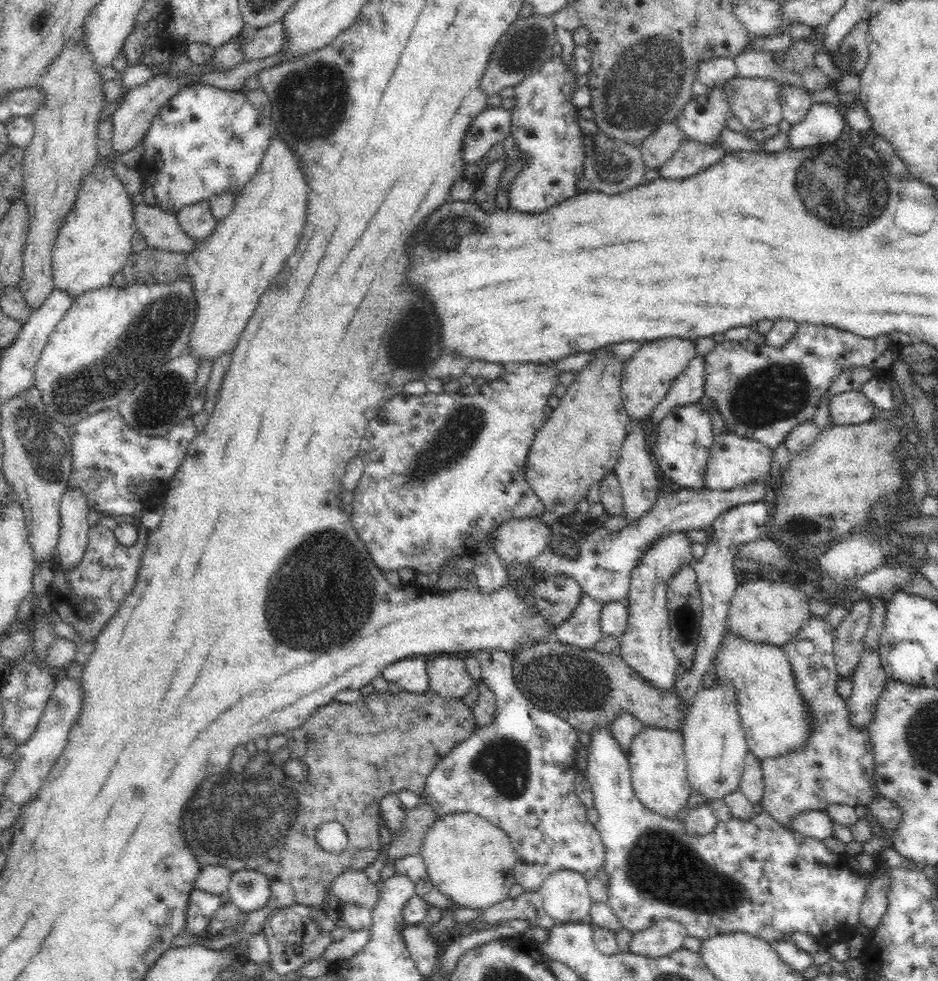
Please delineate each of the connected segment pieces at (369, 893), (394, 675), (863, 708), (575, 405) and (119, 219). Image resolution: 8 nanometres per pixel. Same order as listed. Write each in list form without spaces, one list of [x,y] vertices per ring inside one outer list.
[[[346,870],[332,880],[331,893],[336,894],[344,905],[357,904],[372,910],[378,904],[379,887],[364,870]]]
[[[408,657],[396,661],[386,666],[381,673],[385,680],[396,682],[408,692],[421,693],[429,690],[426,657]]]
[[[869,650],[862,652],[862,658],[860,658],[860,662],[858,662],[851,680],[853,683],[853,693],[845,700],[849,712],[849,725],[851,728],[855,728],[855,730],[865,730],[872,724],[879,696],[882,694],[882,690],[884,690],[884,685],[890,680],[883,671],[881,657],[878,655],[878,652],[870,652]]]
[[[603,348],[594,351],[596,360],[567,386],[557,408],[536,431],[526,456],[526,485],[558,519],[574,512],[589,490],[615,469],[630,418],[619,389],[625,361],[616,360]]]
[[[108,157],[98,158],[97,166],[94,166],[92,174],[82,182],[82,186],[78,186],[80,192],[78,192],[74,208],[66,216],[52,250],[51,284],[53,288],[67,294],[69,299],[74,301],[90,290],[108,288],[114,276],[123,272],[124,264],[132,254],[131,242],[135,233],[131,215],[133,206],[131,206],[130,195],[126,193],[122,183],[114,175],[112,165],[106,165],[109,164],[107,160]]]

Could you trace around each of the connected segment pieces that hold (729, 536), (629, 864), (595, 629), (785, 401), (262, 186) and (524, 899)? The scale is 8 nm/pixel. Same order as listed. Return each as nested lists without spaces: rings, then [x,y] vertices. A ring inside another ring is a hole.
[[[758,502],[740,504],[722,512],[711,525],[717,537],[715,542],[704,544],[705,555],[699,561],[694,560],[692,562],[701,591],[703,611],[701,612],[698,642],[694,649],[693,659],[687,671],[678,675],[673,690],[679,702],[681,716],[685,716],[689,712],[689,706],[696,693],[704,687],[704,674],[711,670],[712,662],[718,654],[718,648],[722,646],[725,634],[725,618],[730,608],[730,600],[734,597],[739,585],[736,582],[737,575],[735,575],[733,565],[737,548],[741,544],[763,538],[764,532],[766,532],[765,522],[769,518],[766,511],[767,507],[766,503]]]
[[[600,728],[590,735],[592,736],[592,744],[588,748],[588,767],[585,772],[585,777],[591,786],[593,794],[593,802],[598,813],[599,820],[595,824],[595,829],[600,835],[603,847],[605,848],[605,861],[602,868],[606,871],[608,876],[607,882],[607,903],[612,909],[614,916],[618,919],[619,925],[622,930],[634,933],[646,928],[650,928],[653,924],[662,920],[673,920],[679,922],[686,929],[688,937],[696,937],[697,939],[714,938],[720,934],[733,934],[733,933],[746,933],[758,939],[765,939],[766,942],[772,944],[778,940],[786,940],[790,938],[793,933],[802,933],[810,935],[817,943],[824,949],[830,944],[838,940],[847,940],[854,932],[855,925],[857,924],[859,910],[864,901],[864,894],[872,884],[873,873],[861,875],[856,871],[848,870],[840,864],[840,856],[828,850],[822,840],[816,840],[797,833],[796,831],[786,830],[777,822],[774,822],[768,814],[762,812],[755,814],[750,820],[745,823],[737,818],[730,817],[725,821],[719,820],[716,826],[706,834],[702,833],[696,835],[686,831],[686,825],[683,821],[678,819],[670,820],[659,816],[650,809],[647,809],[635,797],[634,789],[631,785],[631,772],[629,762],[627,761],[626,751],[620,750],[618,745],[614,743],[614,739],[610,737],[609,728]]]
[[[582,591],[580,602],[572,614],[555,630],[556,640],[581,649],[593,649],[604,637],[600,627],[603,604]]]
[[[813,324],[798,325],[794,338],[778,350],[770,348],[766,343],[758,345],[748,340],[732,342],[726,339],[723,343],[716,344],[704,358],[704,396],[711,402],[716,401],[717,411],[722,413],[727,432],[774,449],[797,424],[812,419],[820,395],[829,388],[842,369],[866,366],[890,375],[893,360],[899,356],[898,346],[900,345],[894,343],[890,335],[862,338],[833,326]]]
[[[274,134],[258,172],[235,196],[232,212],[186,255],[187,276],[195,300],[195,317],[186,349],[199,364],[216,362],[236,348],[258,302],[298,244],[308,193],[295,154]]]
[[[524,891],[515,899],[504,899],[481,909],[475,922],[490,925],[496,922],[504,923],[514,918],[529,920],[534,926],[546,930],[556,924],[543,908],[541,894],[536,891]]]

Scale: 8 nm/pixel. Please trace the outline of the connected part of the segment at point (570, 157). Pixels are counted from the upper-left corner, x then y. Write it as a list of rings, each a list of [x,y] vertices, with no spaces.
[[[553,56],[552,61],[546,62],[540,72],[534,72],[515,85],[515,98],[518,103],[512,110],[512,127],[510,135],[520,148],[520,153],[526,155],[528,164],[524,164],[522,174],[509,183],[509,206],[520,214],[540,214],[552,206],[564,202],[566,198],[575,195],[575,184],[577,180],[584,175],[583,164],[586,155],[583,153],[581,145],[581,129],[574,119],[577,109],[569,102],[570,95],[578,88],[576,79],[578,74],[574,71],[570,73],[562,63],[560,57]]]

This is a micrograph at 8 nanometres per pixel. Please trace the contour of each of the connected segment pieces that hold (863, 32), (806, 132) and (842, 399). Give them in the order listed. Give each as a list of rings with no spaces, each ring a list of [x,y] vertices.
[[[866,21],[858,22],[855,26],[852,26],[848,31],[848,36],[844,36],[844,40],[840,42],[840,46],[833,57],[831,59],[827,59],[827,61],[823,60],[823,63],[828,63],[828,66],[833,65],[835,70],[840,69],[845,74],[854,74],[859,77],[860,74],[864,72],[870,57],[869,41],[867,40],[868,29],[869,25]]]
[[[813,103],[808,115],[787,132],[792,149],[837,141],[847,130],[842,111],[835,105]]]
[[[859,390],[833,394],[829,401],[830,424],[852,426],[870,421],[874,407]]]

